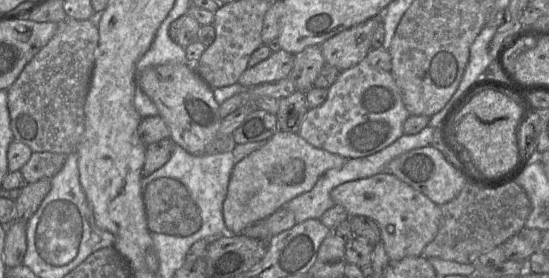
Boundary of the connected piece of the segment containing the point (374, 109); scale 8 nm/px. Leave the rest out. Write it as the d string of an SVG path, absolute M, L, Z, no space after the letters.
M367 60L342 71L328 89L326 101L309 109L298 135L312 146L346 159L372 155L403 135L403 124L410 116L391 72L373 68Z

